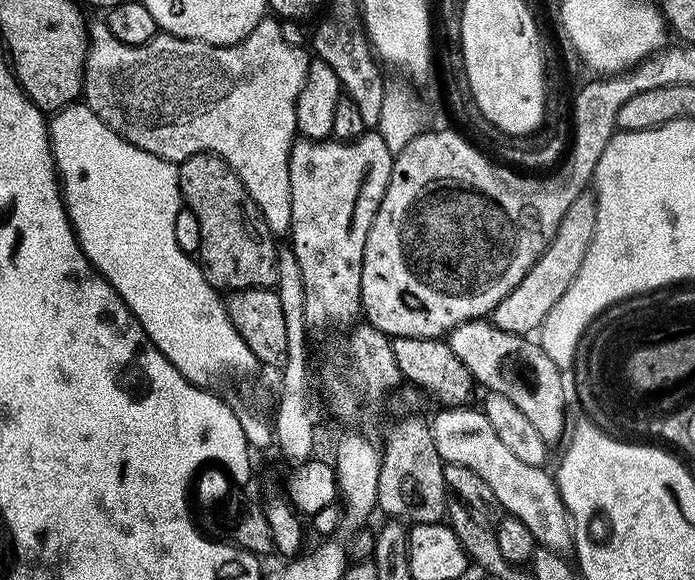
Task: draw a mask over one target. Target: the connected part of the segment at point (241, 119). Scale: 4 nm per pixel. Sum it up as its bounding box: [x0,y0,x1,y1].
[82,18,309,234]

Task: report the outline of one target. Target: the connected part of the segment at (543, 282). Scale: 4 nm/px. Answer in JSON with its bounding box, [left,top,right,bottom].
[490,194,595,336]

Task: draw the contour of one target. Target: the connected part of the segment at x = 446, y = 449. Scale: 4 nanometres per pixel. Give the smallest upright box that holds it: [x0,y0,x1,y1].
[431,407,574,553]

